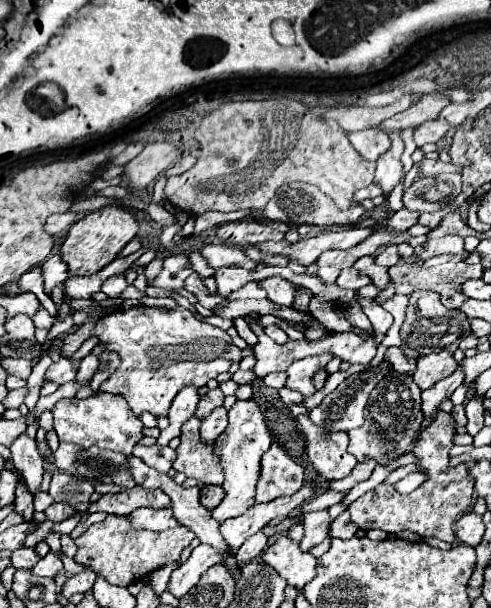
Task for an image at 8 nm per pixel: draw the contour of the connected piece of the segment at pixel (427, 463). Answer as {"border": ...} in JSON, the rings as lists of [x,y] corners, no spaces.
{"border":[[[437,410],[437,418],[435,418],[433,426],[427,426],[421,432],[421,436],[413,448],[417,466],[423,468],[425,482],[411,494],[399,494],[393,484],[379,484],[377,488],[369,490],[367,494],[357,498],[347,508],[351,514],[351,520],[363,530],[379,528],[389,534],[399,534],[401,530],[411,530],[425,538],[431,536],[431,538],[439,538],[443,542],[453,544],[453,540],[455,540],[453,524],[471,508],[473,492],[475,492],[475,488],[473,488],[475,478],[469,474],[469,470],[473,468],[475,462],[471,460],[471,462],[463,462],[457,466],[449,464],[451,462],[449,450],[453,448],[455,432],[457,432],[457,424],[455,424],[453,416]]]}

